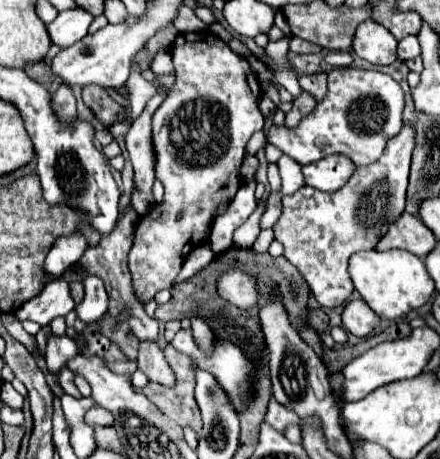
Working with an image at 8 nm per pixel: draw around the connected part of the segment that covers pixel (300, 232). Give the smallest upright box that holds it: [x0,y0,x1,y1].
[274,124,414,308]

